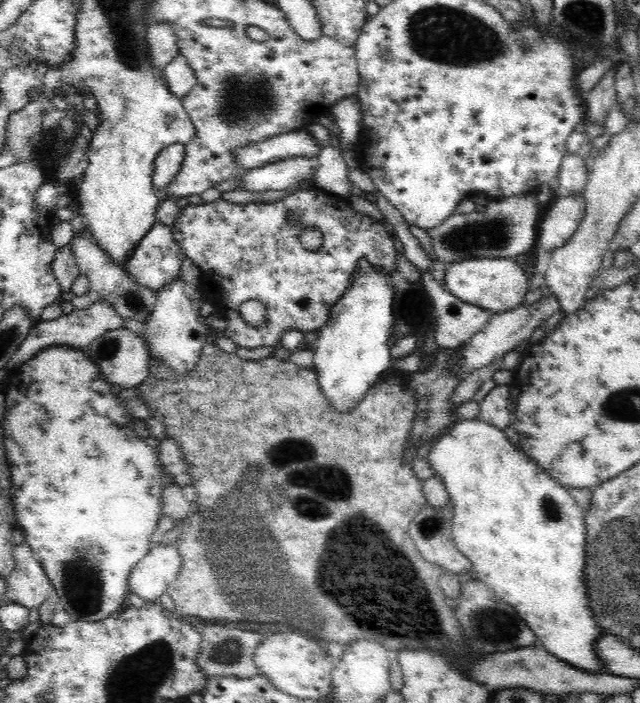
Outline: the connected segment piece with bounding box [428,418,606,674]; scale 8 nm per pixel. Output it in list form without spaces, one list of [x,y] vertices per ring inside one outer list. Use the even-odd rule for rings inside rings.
[[[474,418],[472,420],[460,419],[460,422],[452,423],[445,427],[446,432],[439,436],[434,442],[429,455],[428,463],[434,469],[434,474],[442,477],[446,483],[449,500],[454,503],[454,516],[452,518],[453,539],[458,550],[471,560],[472,570],[478,574],[480,579],[499,599],[510,604],[514,611],[518,613],[522,621],[532,629],[536,635],[538,644],[542,645],[550,655],[556,656],[560,660],[566,660],[568,664],[583,670],[584,672],[606,672],[600,657],[596,655],[595,643],[604,634],[602,628],[598,628],[598,622],[594,620],[594,614],[590,610],[590,598],[588,598],[588,587],[584,578],[584,568],[586,568],[586,523],[585,513],[577,506],[574,497],[570,495],[566,486],[556,482],[551,476],[540,468],[534,460],[517,448],[503,430],[496,428],[493,424],[486,424],[484,421]]]

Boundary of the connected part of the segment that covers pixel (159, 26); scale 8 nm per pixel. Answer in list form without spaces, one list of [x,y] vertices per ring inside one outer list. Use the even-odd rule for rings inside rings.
[[[160,21],[148,24],[146,44],[150,61],[156,69],[163,72],[163,68],[177,57],[178,39],[172,23]]]

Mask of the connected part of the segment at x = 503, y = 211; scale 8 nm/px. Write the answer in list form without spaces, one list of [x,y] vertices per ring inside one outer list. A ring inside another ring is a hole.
[[[518,194],[510,198],[500,198],[500,200],[490,200],[490,202],[479,209],[475,209],[468,214],[454,214],[450,218],[443,220],[438,226],[426,229],[427,235],[431,238],[433,256],[436,260],[445,264],[452,264],[460,260],[472,260],[472,258],[511,258],[520,256],[528,250],[534,248],[536,238],[538,238],[538,224],[542,218],[542,211],[538,206],[538,196],[534,194]]]

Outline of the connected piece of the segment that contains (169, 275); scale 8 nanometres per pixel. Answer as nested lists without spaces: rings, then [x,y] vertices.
[[[156,221],[153,227],[140,239],[134,254],[127,260],[126,272],[141,286],[146,286],[157,294],[166,284],[180,278],[184,258],[186,258],[184,251],[173,237],[171,228],[160,221]]]

